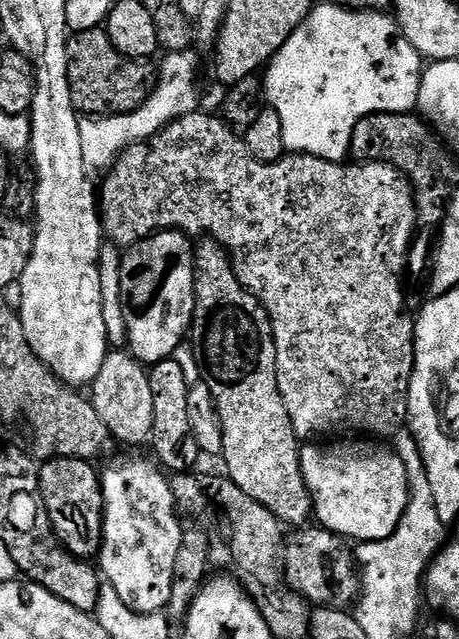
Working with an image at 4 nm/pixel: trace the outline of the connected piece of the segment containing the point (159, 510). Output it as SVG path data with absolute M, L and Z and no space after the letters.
M126 458L123 462L108 467L106 471L104 469L101 471L104 512L102 549L96 555L96 565L103 579L116 588L120 600L129 609L138 614L162 614L170 605L174 579L172 568L176 568L176 551L180 549L184 526L183 523L178 523L180 511L174 505L170 478L157 465L150 466L151 459L147 458Z

